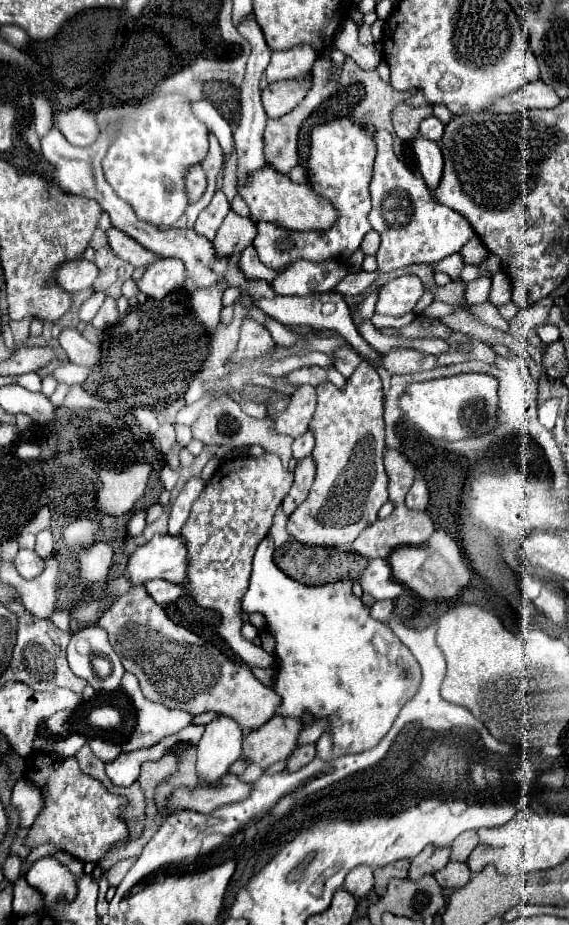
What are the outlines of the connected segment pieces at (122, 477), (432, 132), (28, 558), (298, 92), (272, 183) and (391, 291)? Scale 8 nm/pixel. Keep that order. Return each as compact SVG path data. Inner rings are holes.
M135 463L131 467L127 467L125 471L111 471L105 469L99 473L101 477L101 491L97 493L97 501L95 501L95 509L103 515L111 515L111 517L121 517L125 513L129 513L135 503L139 501L139 497L145 493L147 487L147 469L151 471L151 467L147 467L147 463Z
M427 117L427 119L423 119L421 121L421 129L419 129L419 133L423 135L423 137L427 137L427 139L433 139L433 141L439 141L441 137L443 137L443 123L437 119L437 117Z
M19 549L17 557L13 559L13 565L23 579L33 579L43 571L45 561L33 549Z
M283 79L267 85L261 93L267 117L273 117L273 119L283 117L295 105L299 105L299 101L303 101L309 89L311 89L311 83L305 79Z
M263 167L261 171L253 173L245 187L237 187L237 193L247 201L251 219L255 223L267 221L291 231L327 231L339 217L335 207L327 199L313 193L309 185L291 183L287 175L275 171L273 167Z
M415 275L395 277L379 289L375 313L379 313L379 315L411 313L421 295L423 295L423 283L419 281L419 277L415 277Z

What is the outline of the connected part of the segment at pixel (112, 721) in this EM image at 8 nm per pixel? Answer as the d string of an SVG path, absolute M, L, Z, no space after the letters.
M105 705L105 707L93 709L89 715L89 721L91 721L91 725L95 725L99 729L113 729L113 727L119 727L123 723L123 715L117 707Z

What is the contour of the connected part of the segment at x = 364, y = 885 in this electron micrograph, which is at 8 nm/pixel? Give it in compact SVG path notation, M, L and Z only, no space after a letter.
M361 865L361 867L355 867L347 879L345 879L345 885L343 889L347 889L351 895L355 897L365 897L371 889L373 889L373 867L369 865Z

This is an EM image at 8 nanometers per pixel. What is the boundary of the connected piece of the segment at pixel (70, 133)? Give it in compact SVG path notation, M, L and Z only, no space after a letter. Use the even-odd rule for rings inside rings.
M53 107L53 127L57 127L71 145L89 147L97 141L99 129L95 115L83 107L57 109Z

